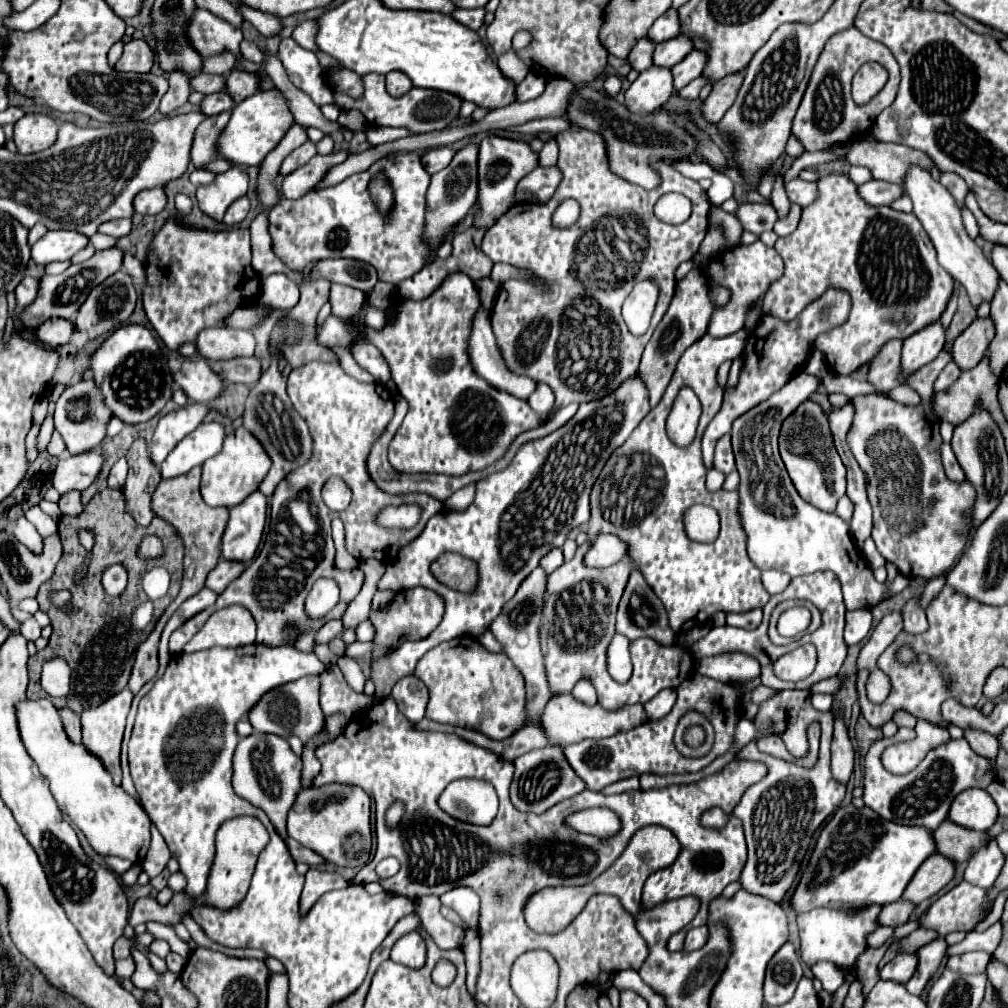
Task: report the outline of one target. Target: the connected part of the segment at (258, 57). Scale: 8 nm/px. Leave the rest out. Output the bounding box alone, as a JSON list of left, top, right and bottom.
[240,40,264,64]

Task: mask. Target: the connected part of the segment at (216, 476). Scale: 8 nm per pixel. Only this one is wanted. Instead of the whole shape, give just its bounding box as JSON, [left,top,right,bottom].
[202,428,270,508]

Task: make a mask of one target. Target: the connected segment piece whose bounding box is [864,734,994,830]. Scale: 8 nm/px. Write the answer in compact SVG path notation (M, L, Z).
M898 734L894 738L882 738L876 740L864 762L864 802L870 806L876 814L880 814L884 820L904 824L904 826L922 826L936 830L948 816L948 808L952 800L966 788L986 788L994 776L988 760L982 756L976 756L972 752L970 744L966 740L950 740L948 744L942 744L940 748L934 748L928 752L928 756L922 760L922 764L906 774L906 776L894 776L884 770L880 762L880 754L886 748L886 742L900 742Z

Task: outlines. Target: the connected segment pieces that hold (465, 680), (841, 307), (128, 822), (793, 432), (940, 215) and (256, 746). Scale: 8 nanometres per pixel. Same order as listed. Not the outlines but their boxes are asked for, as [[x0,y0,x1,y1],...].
[[414,636,530,740],[702,290,850,470],[16,700,150,862],[780,408,846,512],[904,168,1000,308],[232,732,302,838]]

